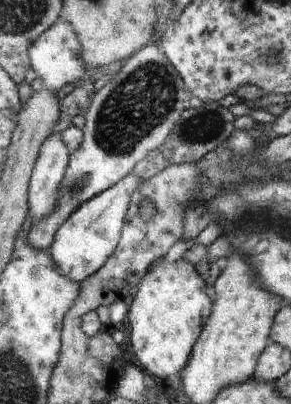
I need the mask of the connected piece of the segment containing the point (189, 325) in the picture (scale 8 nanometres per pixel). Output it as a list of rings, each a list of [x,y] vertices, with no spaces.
[[[186,259],[177,262],[152,262],[138,284],[138,291],[128,302],[130,346],[134,357],[148,375],[170,381],[189,363],[193,347],[212,311],[204,278]]]

